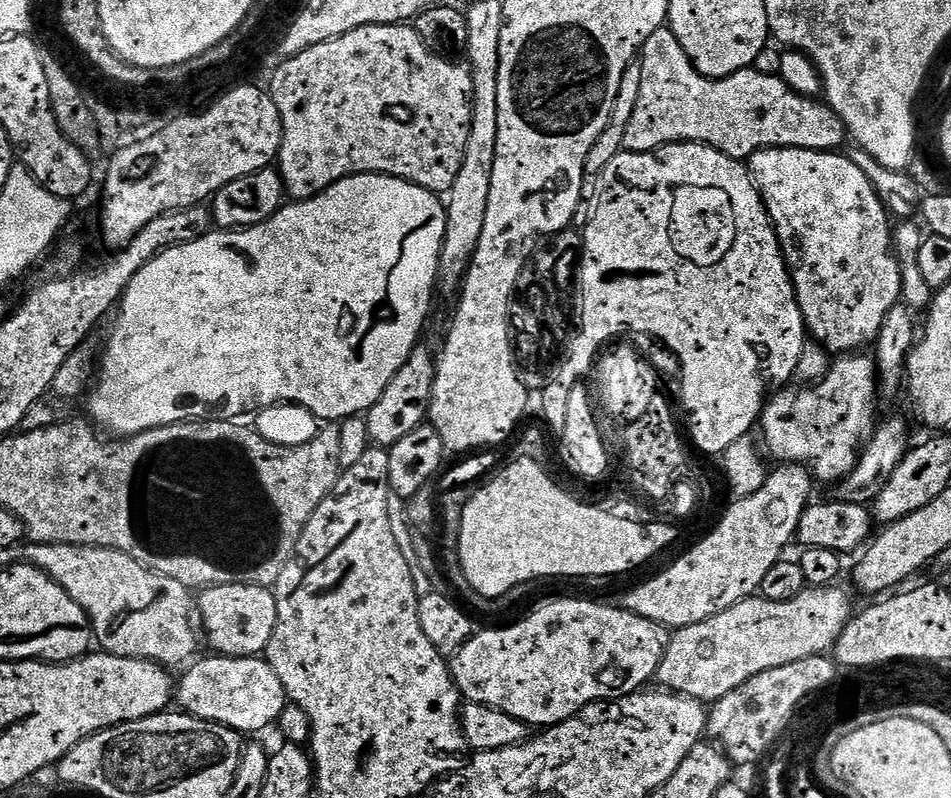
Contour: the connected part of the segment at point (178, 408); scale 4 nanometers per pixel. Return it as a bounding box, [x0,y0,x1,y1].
[91,174,447,438]

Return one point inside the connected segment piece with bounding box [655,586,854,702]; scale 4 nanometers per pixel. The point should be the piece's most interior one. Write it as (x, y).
(705, 661)

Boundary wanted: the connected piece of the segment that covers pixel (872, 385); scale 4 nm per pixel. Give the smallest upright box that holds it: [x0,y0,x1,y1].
[758,354,878,485]

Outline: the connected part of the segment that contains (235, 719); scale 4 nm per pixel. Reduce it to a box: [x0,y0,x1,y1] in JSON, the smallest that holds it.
[178,654,290,734]

